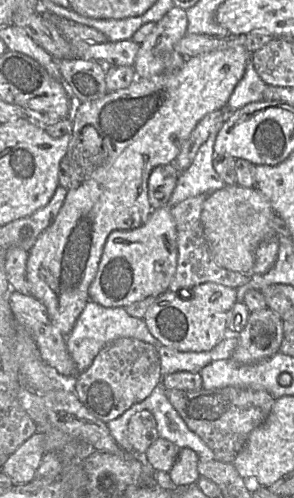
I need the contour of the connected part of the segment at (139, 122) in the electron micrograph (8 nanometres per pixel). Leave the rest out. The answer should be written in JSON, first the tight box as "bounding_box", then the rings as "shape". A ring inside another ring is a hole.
{"bounding_box":[26,45,251,336],"shape":[[[237,45],[193,56],[186,58],[183,66],[172,74],[137,77],[127,88],[107,93],[94,101],[76,103],[75,113],[69,118],[72,132],[66,153],[70,165],[70,186],[57,217],[29,251],[26,271],[31,295],[46,306],[52,324],[63,336],[70,334],[90,300],[89,287],[96,276],[109,234],[115,230],[135,229],[147,222],[153,212],[148,198],[150,173],[159,165],[174,162],[183,142],[207,114],[225,109],[251,55],[242,45]],[[85,126],[94,127],[102,139],[99,156],[83,154],[81,130]]]}

